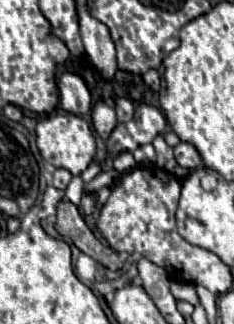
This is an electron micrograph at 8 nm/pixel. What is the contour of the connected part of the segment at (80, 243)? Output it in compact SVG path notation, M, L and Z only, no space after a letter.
M61 200L57 206L57 222L55 222L57 232L63 238L71 238L71 242L85 252L87 256L91 256L93 260L97 260L99 264L103 264L109 270L119 270L123 264L121 260L115 256L115 252L111 252L109 248L105 248L95 234L89 230L89 226L85 224L83 216L79 214L77 206L71 204L69 200Z

